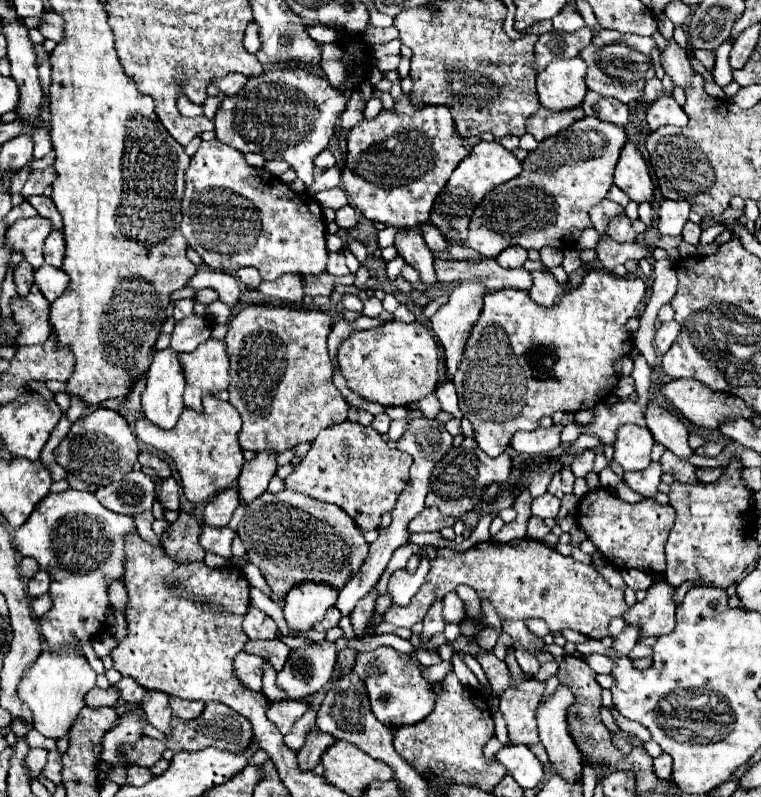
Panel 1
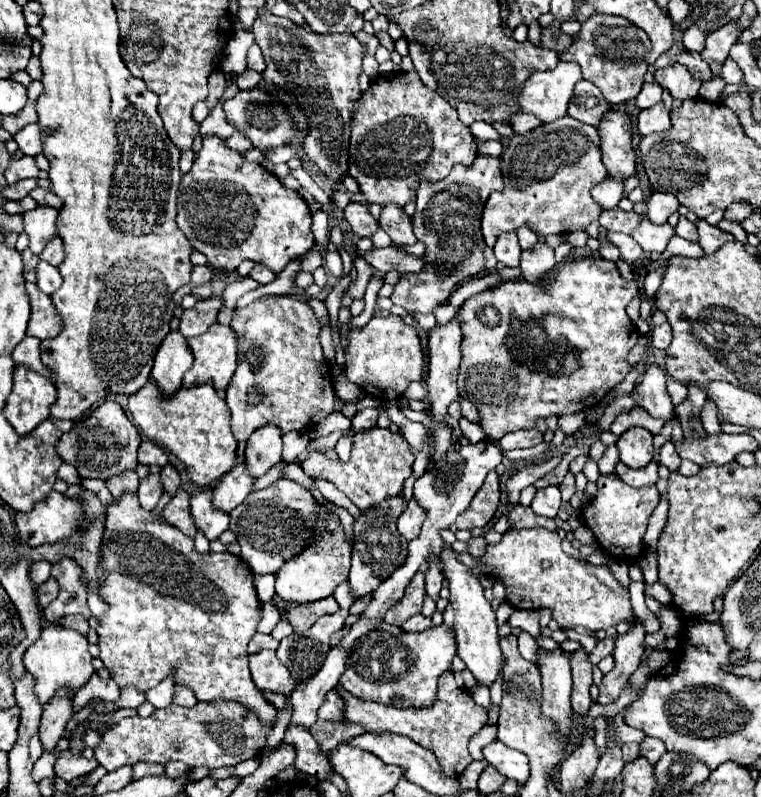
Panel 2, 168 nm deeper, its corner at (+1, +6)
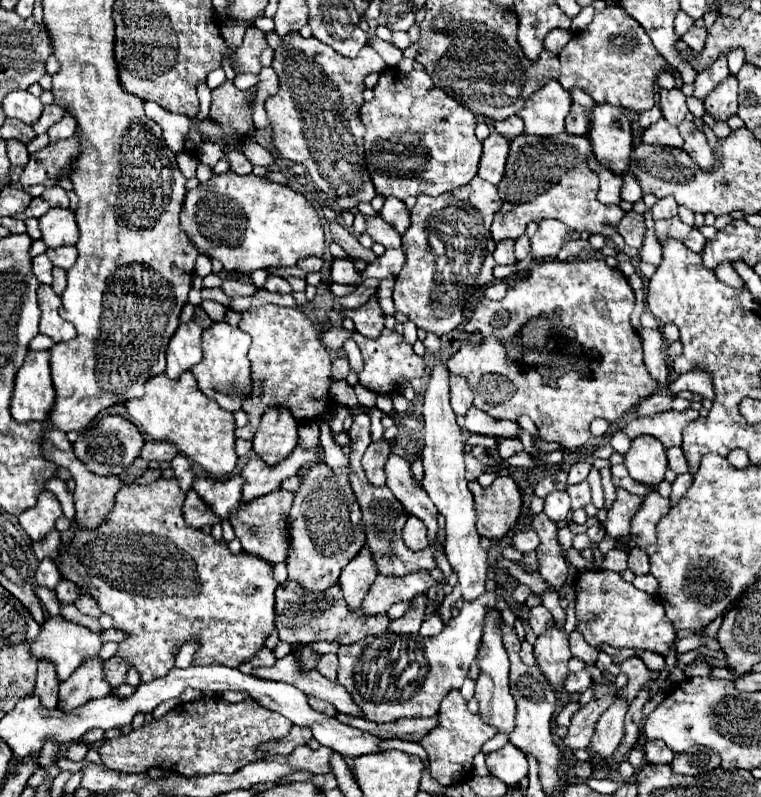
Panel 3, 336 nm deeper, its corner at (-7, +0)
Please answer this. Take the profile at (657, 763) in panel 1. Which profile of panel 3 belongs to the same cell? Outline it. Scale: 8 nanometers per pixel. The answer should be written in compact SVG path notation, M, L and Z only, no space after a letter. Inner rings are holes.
M660 740L646 742L644 754L646 754L646 762L654 762L654 764L670 764L674 758L674 752Z

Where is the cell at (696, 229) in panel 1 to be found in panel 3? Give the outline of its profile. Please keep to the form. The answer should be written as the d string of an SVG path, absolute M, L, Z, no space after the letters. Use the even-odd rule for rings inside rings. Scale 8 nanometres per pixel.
M692 228L692 232L688 234L688 238L686 238L686 242L684 242L692 252L702 252L704 250L704 244L706 244L706 238L700 234L700 230L698 228Z

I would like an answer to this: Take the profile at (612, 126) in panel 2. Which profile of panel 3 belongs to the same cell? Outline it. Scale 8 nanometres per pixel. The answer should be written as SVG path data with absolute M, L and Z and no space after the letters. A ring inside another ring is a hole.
M598 104L590 116L590 144L596 160L610 172L628 172L632 156L632 126L616 106Z

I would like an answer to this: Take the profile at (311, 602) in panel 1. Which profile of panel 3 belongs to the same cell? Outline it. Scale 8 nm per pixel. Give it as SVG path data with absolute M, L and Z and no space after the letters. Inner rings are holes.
M326 464L312 466L300 474L302 486L290 512L292 550L288 552L288 580L306 592L326 592L332 588L342 568L364 548L364 524L360 524L360 506L348 490L350 468L336 472Z

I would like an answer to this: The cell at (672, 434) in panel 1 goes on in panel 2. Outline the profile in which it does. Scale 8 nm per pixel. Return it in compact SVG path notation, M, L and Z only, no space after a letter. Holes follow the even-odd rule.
M648 364L648 370L644 372L644 380L636 386L630 396L650 412L650 416L660 418L664 422L672 422L674 406L670 402L668 390L666 390L666 374L658 364Z

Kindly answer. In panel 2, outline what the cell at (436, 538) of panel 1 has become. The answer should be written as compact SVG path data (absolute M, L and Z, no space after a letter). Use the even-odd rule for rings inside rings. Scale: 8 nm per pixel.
M483 536L472 537L468 542L469 553L474 557L481 557L484 555L487 542Z

